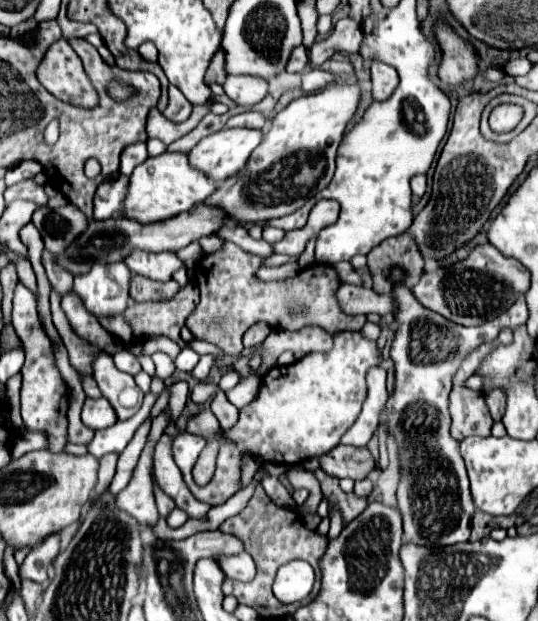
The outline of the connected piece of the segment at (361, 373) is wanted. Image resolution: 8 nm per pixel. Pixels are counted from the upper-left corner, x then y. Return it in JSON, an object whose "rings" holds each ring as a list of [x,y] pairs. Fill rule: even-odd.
{"rings":[[[342,331],[334,335],[334,345],[330,351],[308,353],[288,367],[272,367],[262,377],[258,397],[240,411],[238,423],[230,431],[222,431],[224,441],[218,451],[216,473],[204,487],[194,483],[192,465],[206,447],[206,441],[192,433],[174,437],[174,461],[194,497],[210,505],[220,505],[234,495],[238,491],[244,455],[254,455],[270,463],[298,465],[304,459],[330,453],[356,421],[362,401],[366,399],[366,375],[380,363],[382,351],[376,341],[366,339],[360,331]]]}

